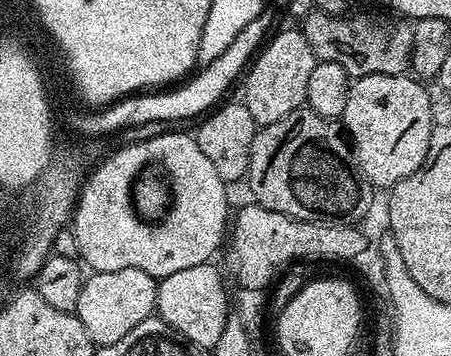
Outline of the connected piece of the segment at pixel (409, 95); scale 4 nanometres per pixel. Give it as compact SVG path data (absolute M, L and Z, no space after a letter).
M372 74L356 79L349 87L347 108L343 115L343 130L351 143L351 158L359 171L360 177L370 187L385 186L392 188L396 182L411 176L427 156L431 132L435 125L433 102L416 77L409 74Z

